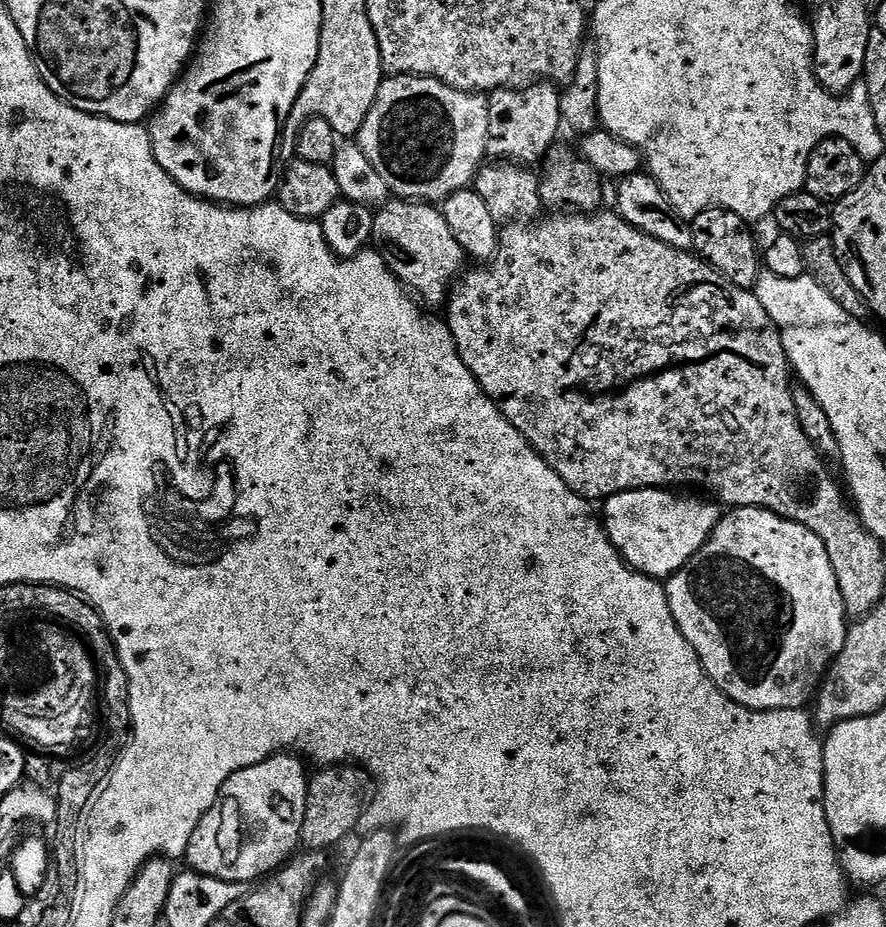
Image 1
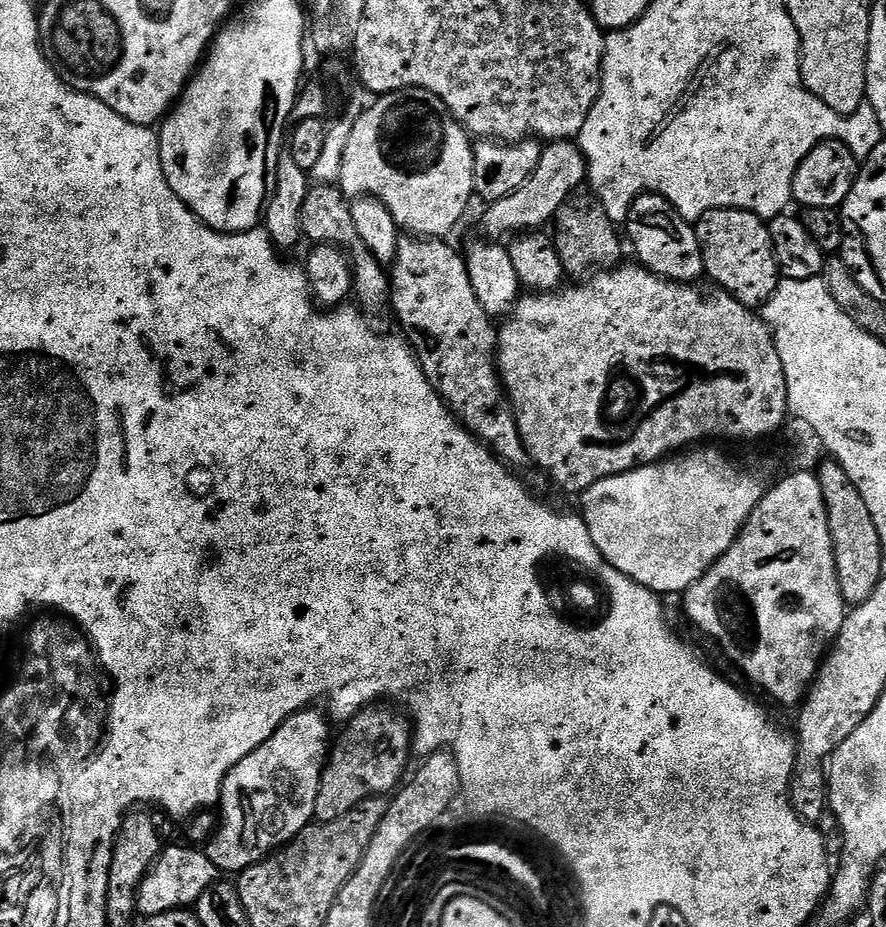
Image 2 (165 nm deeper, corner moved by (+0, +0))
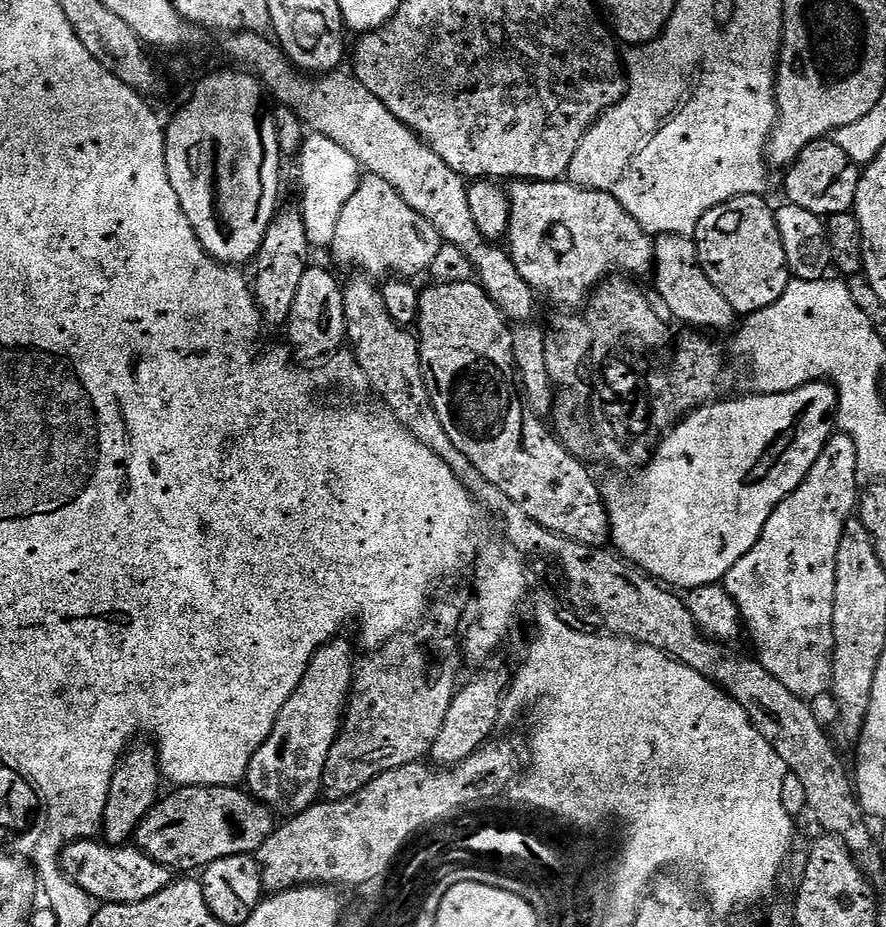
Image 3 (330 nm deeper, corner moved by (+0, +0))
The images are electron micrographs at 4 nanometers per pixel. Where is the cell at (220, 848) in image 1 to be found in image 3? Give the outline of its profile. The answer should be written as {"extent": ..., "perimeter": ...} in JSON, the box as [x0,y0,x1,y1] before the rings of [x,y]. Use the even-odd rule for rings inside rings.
{"extent":[247,639,354,817],"perimeter":[[[344,639],[332,640],[317,650],[316,657],[308,663],[308,669],[302,682],[296,687],[294,694],[290,694],[286,706],[282,706],[282,710],[274,722],[274,730],[270,730],[266,742],[262,742],[262,746],[254,754],[248,767],[247,791],[251,792],[261,804],[267,804],[273,812],[283,814],[285,817],[296,816],[298,813],[304,812],[310,805],[317,803],[322,796],[326,758],[330,754],[330,746],[334,746],[336,735],[340,732],[352,690],[354,675],[352,644]]]}

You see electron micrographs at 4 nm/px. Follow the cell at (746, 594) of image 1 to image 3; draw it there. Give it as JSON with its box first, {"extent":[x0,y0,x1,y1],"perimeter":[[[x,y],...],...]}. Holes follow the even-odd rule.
{"extent":[722,434,858,702],"perimeter":[[[833,434],[826,442],[810,474],[770,514],[758,542],[724,575],[722,585],[737,604],[746,636],[756,647],[755,659],[790,694],[800,700],[816,702],[832,687],[832,647],[834,646],[834,562],[838,542],[842,542],[844,523],[858,508],[856,447],[848,436]]]}

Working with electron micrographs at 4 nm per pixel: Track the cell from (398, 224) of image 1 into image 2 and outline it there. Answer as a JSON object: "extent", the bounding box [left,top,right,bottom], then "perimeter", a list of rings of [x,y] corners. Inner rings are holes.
{"extent":[390,238,529,470],"perimeter":[[[404,238],[401,239],[397,246],[396,260],[390,265],[390,279],[391,279],[391,311],[396,311],[396,316],[409,328],[412,332],[421,332],[422,335],[428,339],[428,344],[416,344],[414,351],[417,360],[419,360],[422,370],[428,375],[432,385],[436,388],[436,393],[441,396],[444,403],[448,405],[453,416],[468,429],[477,439],[487,444],[492,450],[493,456],[497,460],[504,461],[505,464],[511,466],[513,469],[520,470],[523,464],[529,463],[528,451],[524,448],[524,443],[520,437],[520,431],[516,425],[516,415],[512,413],[512,405],[506,399],[504,385],[500,382],[500,369],[496,367],[496,337],[498,335],[497,325],[494,323],[493,317],[488,315],[486,310],[482,310],[482,306],[478,302],[478,294],[474,294],[474,286],[470,286],[470,274],[468,273],[468,265],[465,257],[460,256],[454,249],[440,238]]]}

